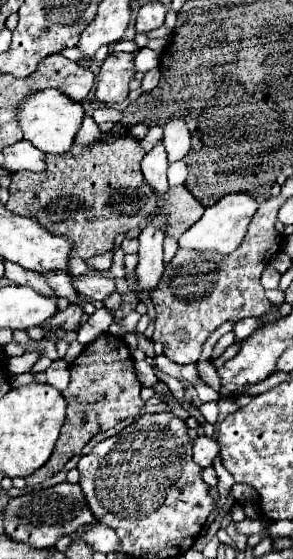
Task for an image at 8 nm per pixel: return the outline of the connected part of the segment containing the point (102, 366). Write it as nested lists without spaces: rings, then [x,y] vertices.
[[[105,332],[95,342],[85,346],[81,356],[71,364],[71,384],[63,392],[67,400],[67,420],[61,428],[61,436],[47,464],[41,466],[35,474],[27,476],[27,484],[35,486],[45,482],[47,478],[63,470],[63,464],[67,464],[75,454],[79,454],[95,434],[117,426],[129,416],[139,416],[143,410],[143,400],[139,392],[141,382],[137,380],[131,352],[123,340]]]

